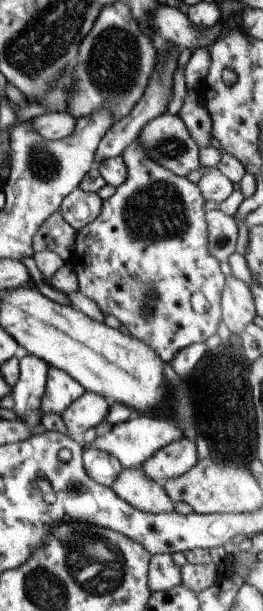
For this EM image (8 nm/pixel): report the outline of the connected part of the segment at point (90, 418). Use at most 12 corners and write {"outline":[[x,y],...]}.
{"outline":[[86,391],[61,414],[68,436],[79,441],[106,421],[104,396]]}

